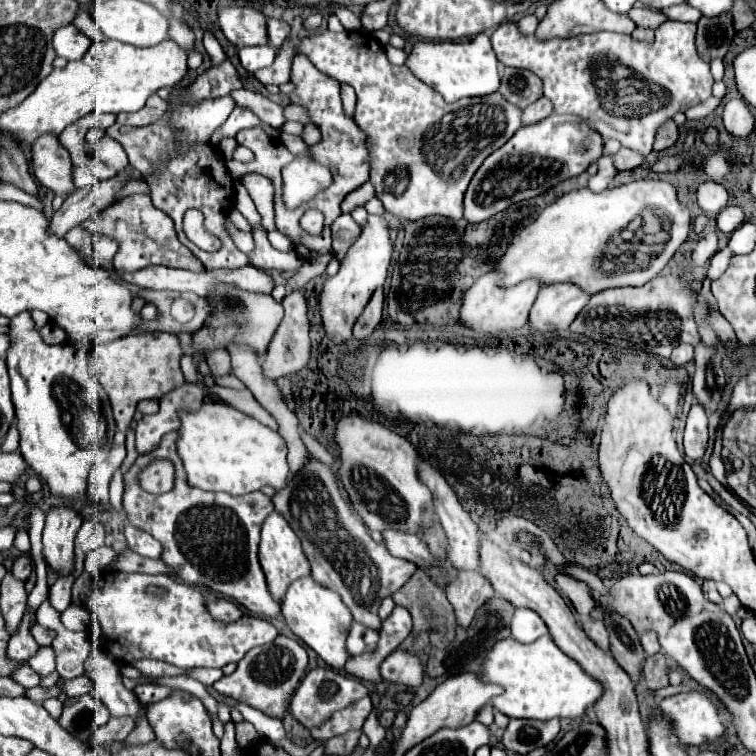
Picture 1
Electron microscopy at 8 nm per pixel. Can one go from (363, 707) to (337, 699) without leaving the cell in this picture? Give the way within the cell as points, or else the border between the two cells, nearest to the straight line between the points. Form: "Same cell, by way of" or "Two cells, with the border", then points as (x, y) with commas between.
Two cells, with the border (310, 730), (311, 727), (321, 726), (321, 723), (324, 723), (335, 711), (340, 711), (368, 695)

